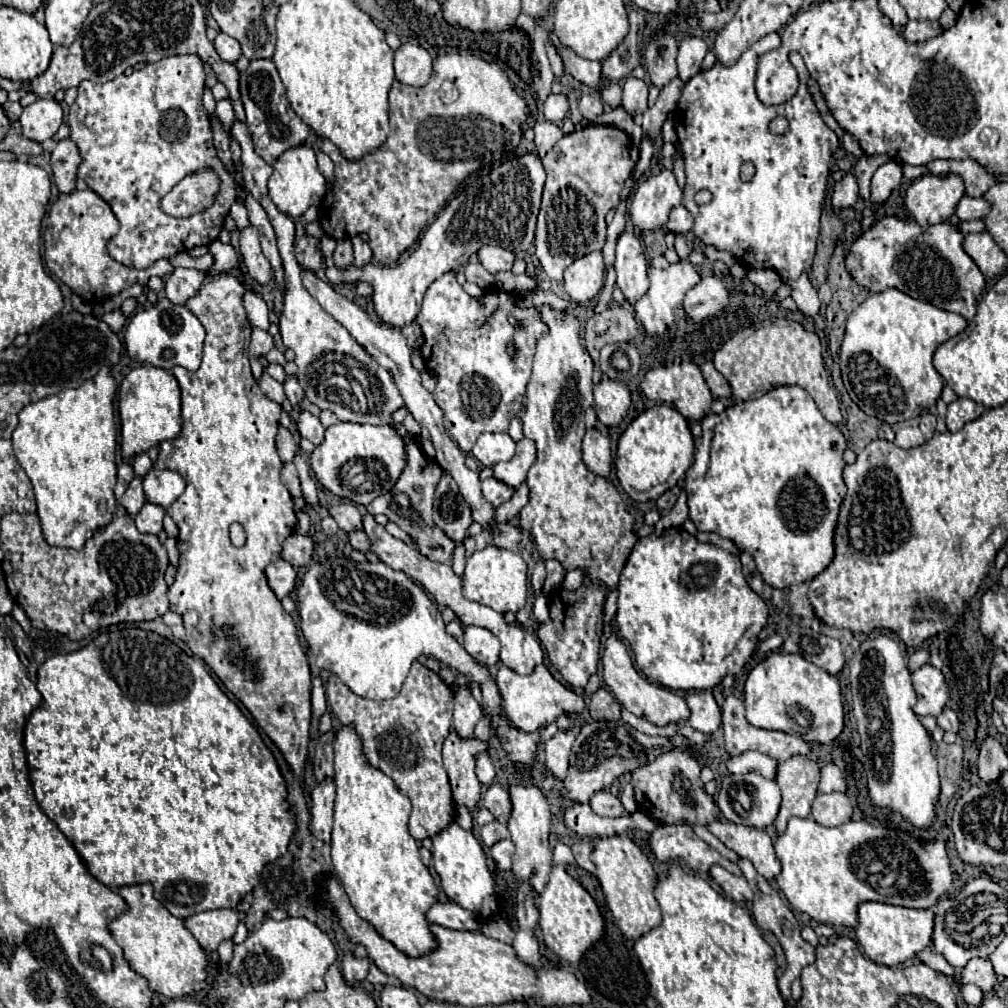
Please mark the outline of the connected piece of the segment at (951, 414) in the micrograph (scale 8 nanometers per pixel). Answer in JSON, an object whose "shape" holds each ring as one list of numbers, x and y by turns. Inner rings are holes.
{"shape":[[958,398,956,402,948,404,948,414,946,414,946,426,950,432,958,432,962,430,962,426,966,422,976,420,978,416,982,416,986,408,982,404,976,404,970,398]]}

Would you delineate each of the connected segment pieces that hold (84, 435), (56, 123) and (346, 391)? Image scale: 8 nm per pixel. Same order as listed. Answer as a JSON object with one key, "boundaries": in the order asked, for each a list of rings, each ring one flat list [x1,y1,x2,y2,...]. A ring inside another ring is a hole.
{"boundaries":[[[102,368,96,378,80,388,68,388,54,396,28,404,20,414,20,422,12,434,14,456,26,470,36,498,36,514,42,524,44,540,50,546,80,550,102,526,106,526,116,512,114,484,116,484,116,426,114,426,114,394,116,382,110,368]],[[36,100,34,104,26,106,20,118,24,136,36,142,44,142,52,138,64,120,62,106,56,100]],[[234,122,232,136,242,146,242,176,244,188,264,206,268,212,272,226,278,236,278,250,284,260,286,270,286,292,284,292,284,308,280,316,280,334,284,346,294,350,296,354,296,378,306,392,306,398,316,404,320,410,332,410,344,422,358,424,392,424,392,412,404,406,404,400,398,388,392,382,392,376,378,364,374,358,348,334,348,330,336,322,330,314,326,314,320,304,308,294,302,286,300,264,294,258,294,224,292,220,278,212,278,208,268,198,266,182,272,174,272,168,254,152,254,144,250,140,248,128,242,122]]]}

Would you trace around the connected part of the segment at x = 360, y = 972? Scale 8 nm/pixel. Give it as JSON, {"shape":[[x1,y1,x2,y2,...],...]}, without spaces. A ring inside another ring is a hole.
{"shape":[[346,952,342,958,342,974,348,984,356,984,356,978,366,978,372,960,368,956,356,958,352,952]]}

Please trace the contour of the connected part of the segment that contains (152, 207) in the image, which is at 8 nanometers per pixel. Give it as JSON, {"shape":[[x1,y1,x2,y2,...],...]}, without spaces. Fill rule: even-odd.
{"shape":[[196,54,168,56,154,64,146,64,142,70,136,70,130,76,122,74,106,84,82,80,78,86,78,98,68,112,70,138,78,144,82,154,78,176,88,184,90,190,94,190,112,206,112,212,120,220,118,234,108,242,108,254,128,268,142,270,160,258,170,258,194,246,208,246,218,238,224,226,224,216,230,212,230,206,236,200,234,178,224,170,212,144,210,118,202,106,202,92,204,68],[202,168,214,170,220,178,220,190,214,204,198,214,192,214,190,218,172,218,164,214,160,210,162,196,166,196,184,176,196,174]]}

